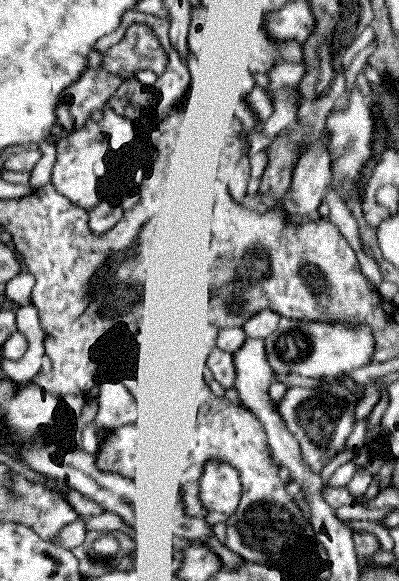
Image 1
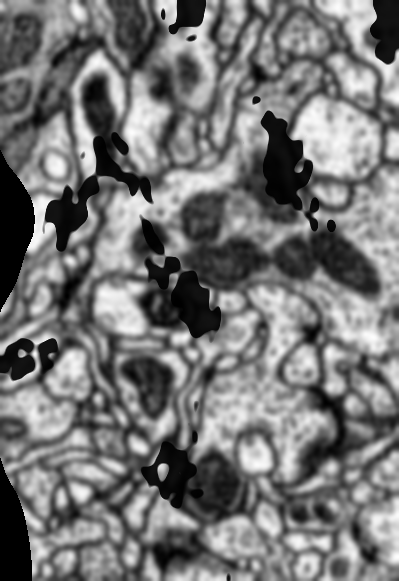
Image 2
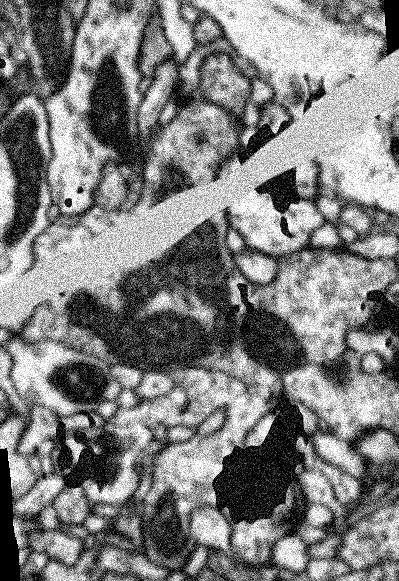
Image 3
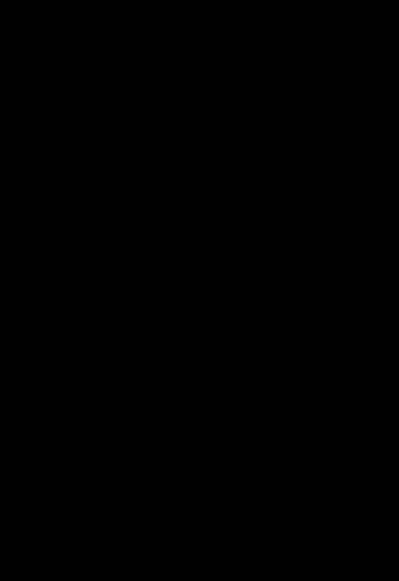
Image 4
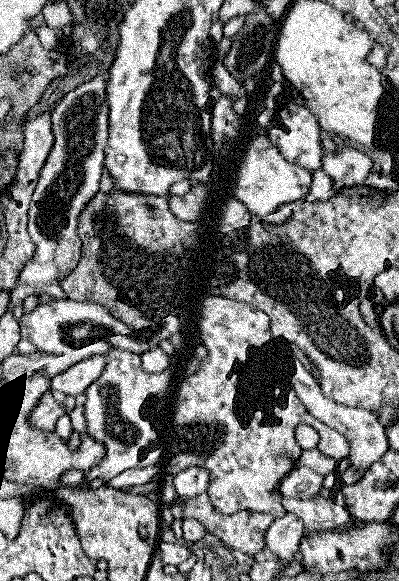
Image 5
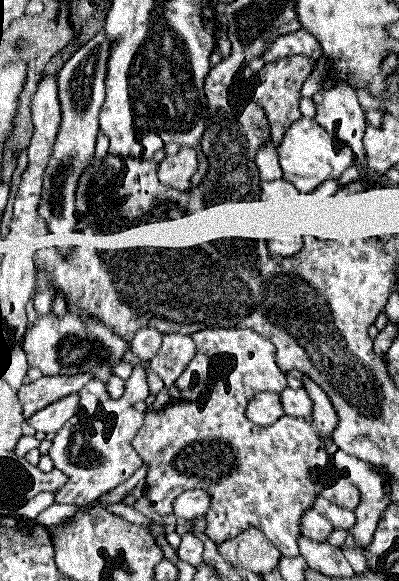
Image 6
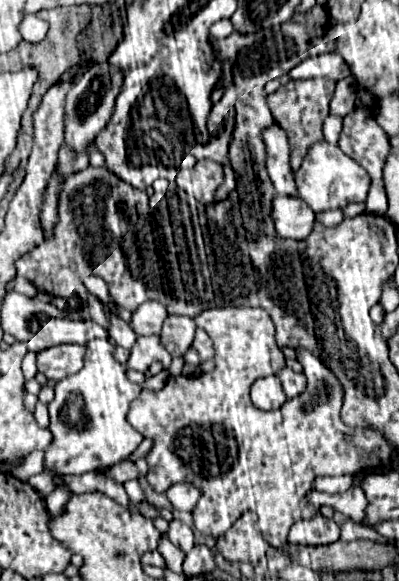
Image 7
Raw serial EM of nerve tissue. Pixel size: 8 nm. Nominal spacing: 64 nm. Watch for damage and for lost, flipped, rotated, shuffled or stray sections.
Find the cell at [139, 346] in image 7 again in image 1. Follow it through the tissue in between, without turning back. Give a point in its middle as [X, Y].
[320, 418]

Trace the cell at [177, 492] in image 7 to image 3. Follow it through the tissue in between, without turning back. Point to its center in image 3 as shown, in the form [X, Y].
[211, 529]

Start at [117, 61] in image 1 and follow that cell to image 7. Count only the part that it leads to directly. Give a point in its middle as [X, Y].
[300, 107]

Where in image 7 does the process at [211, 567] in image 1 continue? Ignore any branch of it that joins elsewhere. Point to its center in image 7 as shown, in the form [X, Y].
[182, 536]

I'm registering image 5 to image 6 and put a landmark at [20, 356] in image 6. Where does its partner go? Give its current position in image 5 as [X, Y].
[14, 330]

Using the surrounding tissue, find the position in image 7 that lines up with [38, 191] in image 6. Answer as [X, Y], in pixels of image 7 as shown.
[27, 203]

